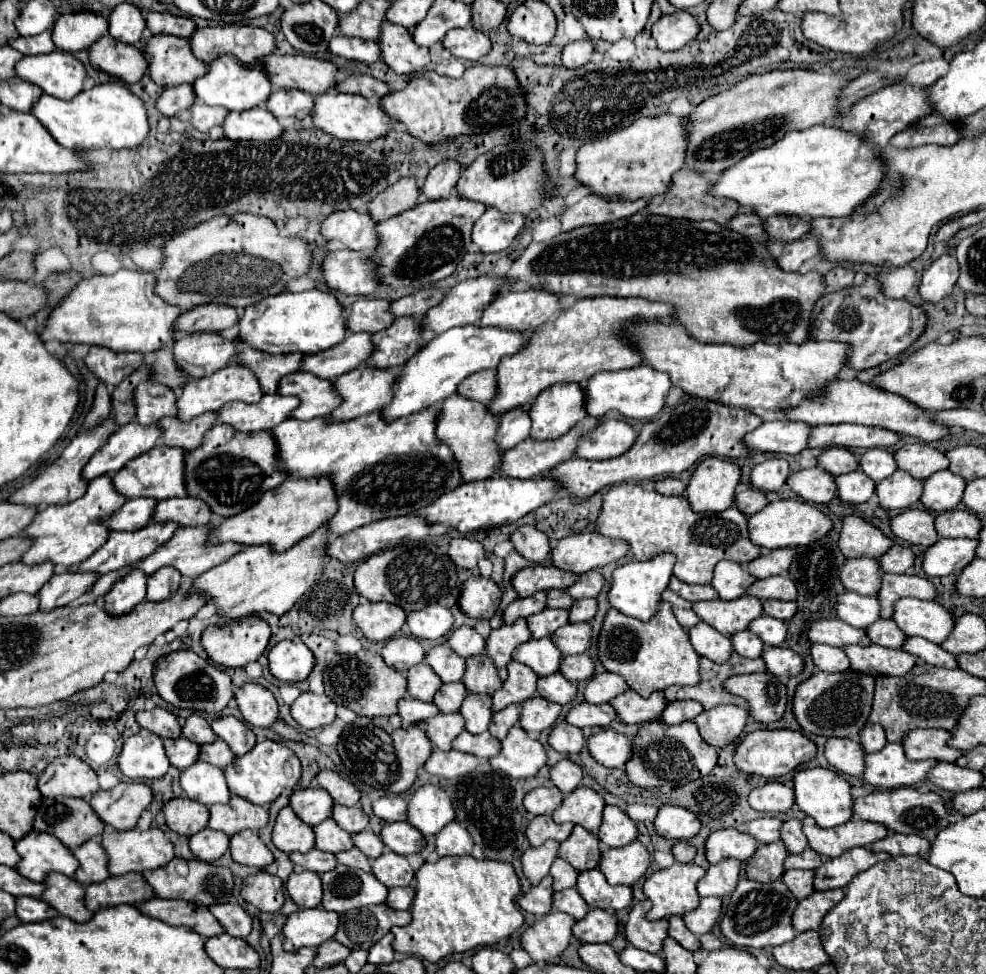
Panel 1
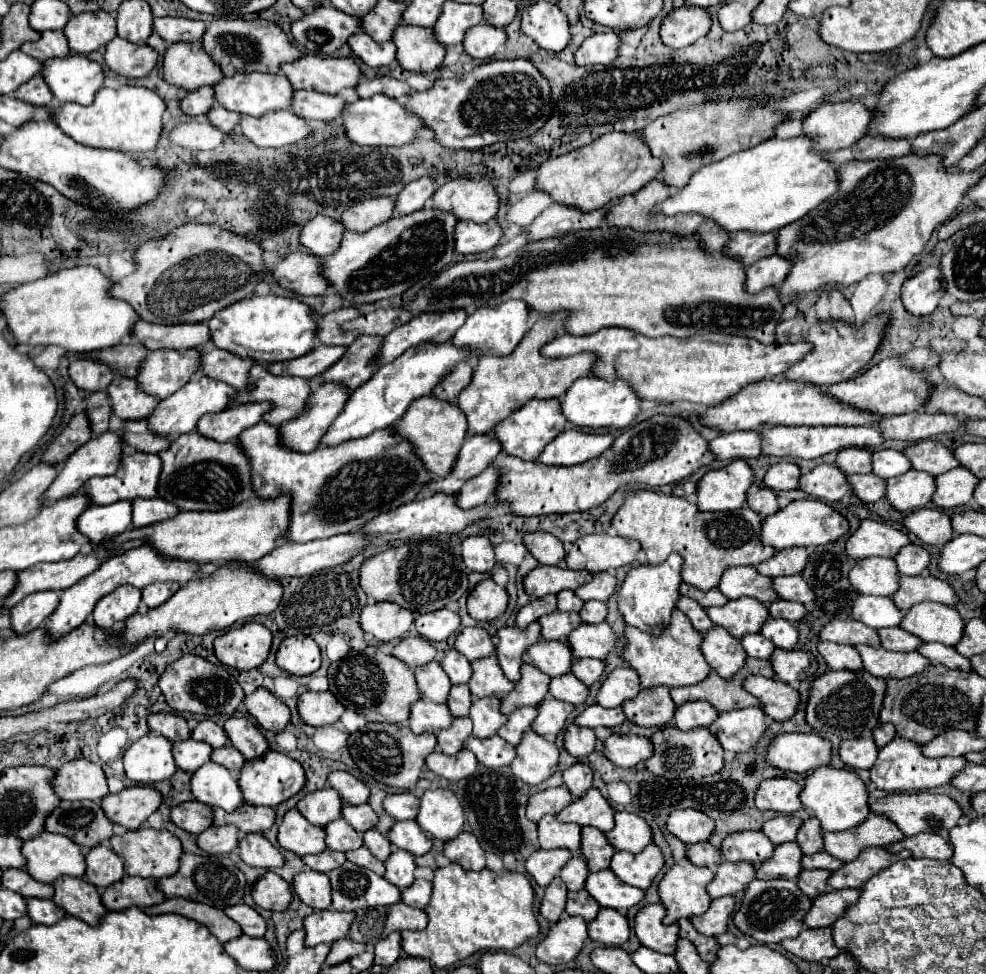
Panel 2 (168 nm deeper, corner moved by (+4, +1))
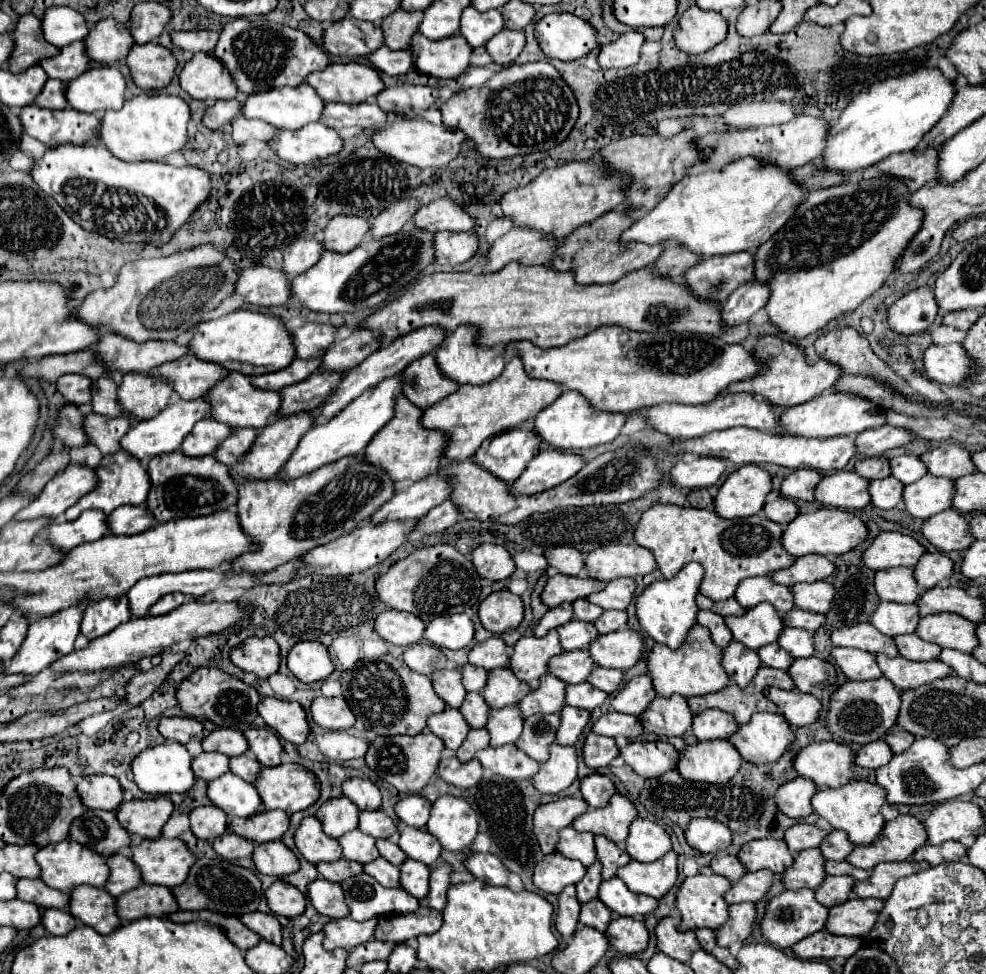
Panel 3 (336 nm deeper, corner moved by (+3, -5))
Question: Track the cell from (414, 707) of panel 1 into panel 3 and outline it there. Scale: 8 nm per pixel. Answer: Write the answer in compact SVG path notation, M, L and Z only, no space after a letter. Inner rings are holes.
M445 708L441 714L429 716L427 730L433 732L435 736L439 736L447 748L457 750L461 746L465 734L469 732L469 726L463 720L463 716L459 714L459 710Z

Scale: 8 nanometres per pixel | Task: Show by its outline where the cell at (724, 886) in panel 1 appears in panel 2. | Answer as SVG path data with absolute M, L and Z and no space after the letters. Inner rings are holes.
M724 862L716 870L712 884L708 884L708 894L712 898L722 898L728 894L738 894L748 888L748 884L756 878L756 868L750 862Z

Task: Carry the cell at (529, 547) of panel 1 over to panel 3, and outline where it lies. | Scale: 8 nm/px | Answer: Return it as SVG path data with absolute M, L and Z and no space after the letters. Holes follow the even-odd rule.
M555 546L545 550L545 558L551 568L567 576L579 576L583 570L583 558L573 546Z

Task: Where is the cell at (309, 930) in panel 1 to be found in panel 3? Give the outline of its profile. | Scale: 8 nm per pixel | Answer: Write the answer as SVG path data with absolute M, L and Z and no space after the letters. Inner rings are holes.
M351 918L331 920L323 926L323 934L325 934L323 946L325 946L325 950L335 950L335 948L351 950L351 948L371 940L375 926L377 926L377 918L371 918L365 922L355 922Z

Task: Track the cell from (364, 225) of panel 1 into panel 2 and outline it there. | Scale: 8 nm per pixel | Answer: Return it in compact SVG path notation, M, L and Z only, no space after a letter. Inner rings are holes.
M316 216L302 228L300 244L306 248L308 254L316 258L324 258L336 250L336 244L340 244L342 234L344 230L340 228L338 220Z

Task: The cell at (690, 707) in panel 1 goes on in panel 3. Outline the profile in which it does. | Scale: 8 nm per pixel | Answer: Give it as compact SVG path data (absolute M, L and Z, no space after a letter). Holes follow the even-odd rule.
M703 710L701 714L693 716L691 730L697 736L697 740L729 738L737 730L737 722L731 714L723 710Z

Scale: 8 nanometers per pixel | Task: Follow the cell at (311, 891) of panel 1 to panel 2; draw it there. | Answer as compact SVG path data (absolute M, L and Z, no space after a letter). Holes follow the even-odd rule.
M304 870L294 878L294 890L300 900L314 910L326 910L332 904L332 886L328 874Z

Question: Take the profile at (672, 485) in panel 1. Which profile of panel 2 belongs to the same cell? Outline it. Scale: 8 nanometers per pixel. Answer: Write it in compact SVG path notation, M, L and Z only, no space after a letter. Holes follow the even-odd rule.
M684 480L684 482L676 484L676 488L674 488L672 494L674 494L674 496L680 496L680 498L688 498L688 500L692 500L692 498L696 498L696 482Z

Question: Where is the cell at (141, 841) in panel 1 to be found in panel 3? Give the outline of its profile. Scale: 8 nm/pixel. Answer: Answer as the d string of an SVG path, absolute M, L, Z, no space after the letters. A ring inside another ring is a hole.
M157 838L157 840L141 840L131 848L131 860L141 870L141 880L147 884L161 884L167 888L175 888L185 882L189 868L193 864L191 852L185 842Z

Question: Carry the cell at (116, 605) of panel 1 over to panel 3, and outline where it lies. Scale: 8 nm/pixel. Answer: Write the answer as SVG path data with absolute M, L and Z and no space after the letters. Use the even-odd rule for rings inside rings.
M121 594L121 598L103 598L101 602L93 602L83 614L81 634L85 634L89 640L109 634L113 628L131 618L127 604L129 600L125 594Z

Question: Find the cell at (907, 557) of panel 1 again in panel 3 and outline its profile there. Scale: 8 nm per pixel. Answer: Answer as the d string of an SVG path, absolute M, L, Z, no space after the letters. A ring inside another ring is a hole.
M935 552L935 554L923 554L919 558L917 566L913 568L913 576L917 578L921 590L927 590L933 588L937 582L949 578L951 570L953 570L953 562L945 554Z

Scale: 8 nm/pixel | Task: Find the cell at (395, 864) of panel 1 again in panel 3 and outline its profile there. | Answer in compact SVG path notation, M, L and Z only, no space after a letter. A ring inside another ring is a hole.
M407 858L399 866L399 870L401 870L399 886L409 894L413 894L415 898L423 898L429 890L429 868L423 862Z

